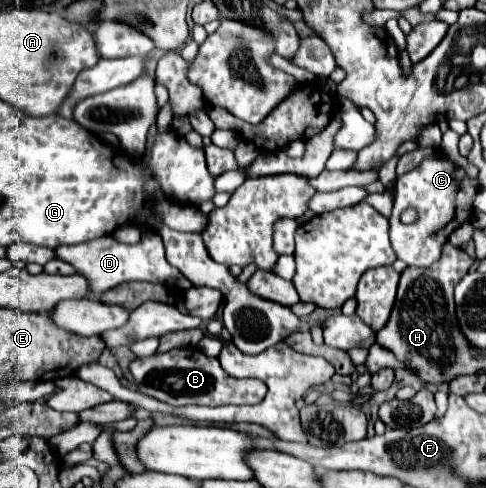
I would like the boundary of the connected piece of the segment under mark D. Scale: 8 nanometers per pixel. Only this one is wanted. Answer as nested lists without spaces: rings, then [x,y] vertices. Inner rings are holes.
[[[109,235],[109,237],[99,237],[91,243],[57,247],[55,253],[59,259],[71,263],[77,269],[77,273],[89,279],[91,291],[95,295],[99,295],[101,291],[109,291],[111,287],[117,287],[121,283],[129,283],[129,281],[147,281],[147,283],[159,283],[165,287],[173,285],[173,267],[165,259],[161,237],[143,235],[139,243],[125,245],[125,243],[117,243]]]

